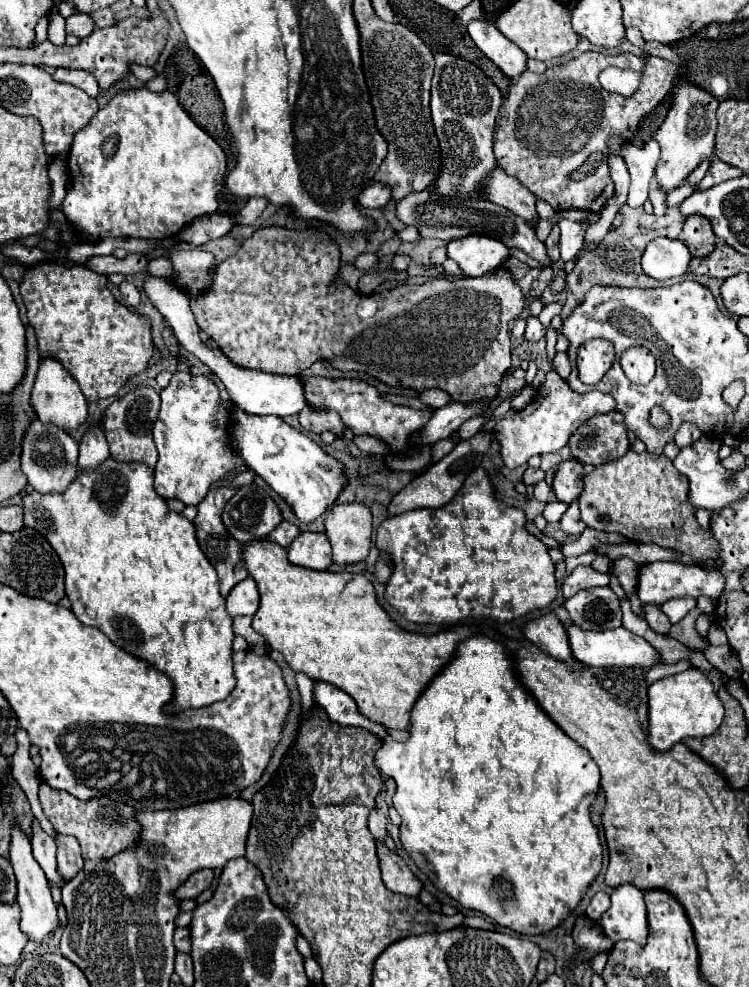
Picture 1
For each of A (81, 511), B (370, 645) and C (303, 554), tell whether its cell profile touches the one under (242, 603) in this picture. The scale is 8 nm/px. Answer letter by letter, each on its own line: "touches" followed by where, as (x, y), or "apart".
A: touches (226, 609)
B: touches (258, 593)
C: apart

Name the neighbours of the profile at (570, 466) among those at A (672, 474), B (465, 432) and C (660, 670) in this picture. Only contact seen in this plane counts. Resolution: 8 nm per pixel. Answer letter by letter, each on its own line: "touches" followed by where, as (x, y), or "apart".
A: touches (583, 487)
B: apart
C: apart

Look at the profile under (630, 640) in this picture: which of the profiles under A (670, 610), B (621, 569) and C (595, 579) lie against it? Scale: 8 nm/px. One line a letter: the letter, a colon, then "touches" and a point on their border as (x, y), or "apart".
A: apart
B: apart
C: apart

